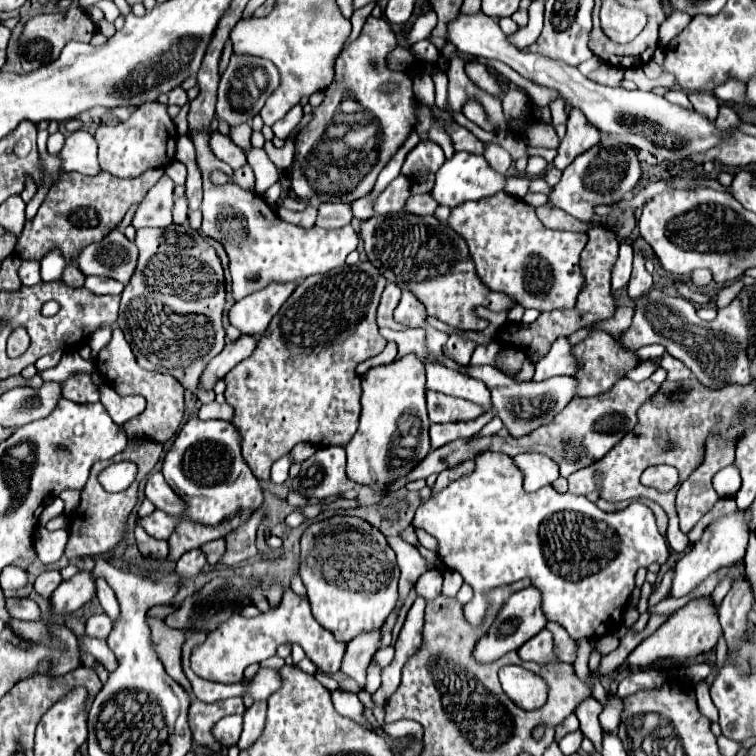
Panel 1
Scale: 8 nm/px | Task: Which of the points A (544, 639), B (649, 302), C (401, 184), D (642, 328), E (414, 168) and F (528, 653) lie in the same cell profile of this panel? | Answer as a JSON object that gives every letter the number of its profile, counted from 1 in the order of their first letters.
{"A":1,"B":2,"C":3,"D":2,"E":4,"F":1}

